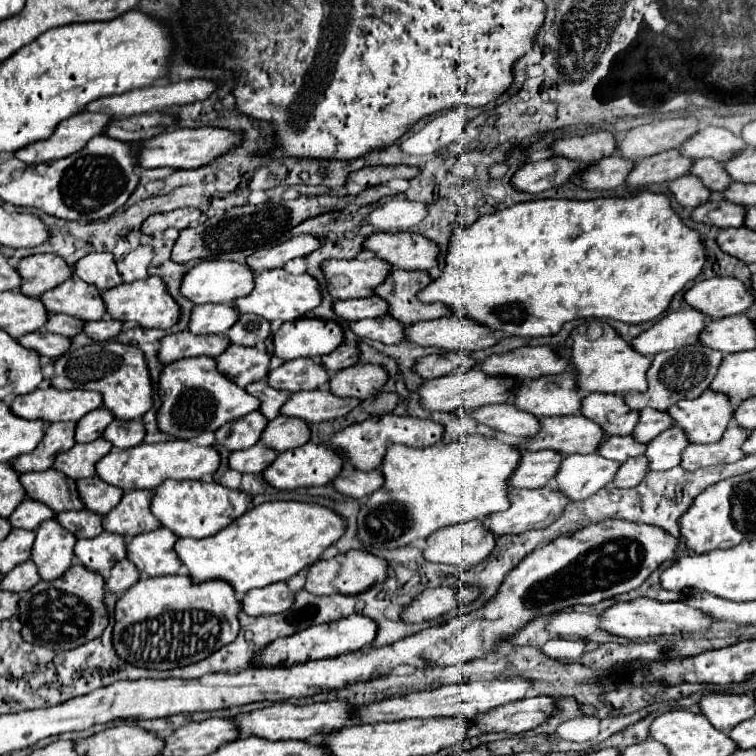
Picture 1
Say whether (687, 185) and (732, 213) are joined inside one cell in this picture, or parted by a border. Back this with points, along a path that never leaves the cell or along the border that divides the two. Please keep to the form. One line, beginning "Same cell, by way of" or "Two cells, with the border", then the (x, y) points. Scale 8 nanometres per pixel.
Two cells, with the border (691, 212), (694, 208), (697, 208), (698, 206), (701, 206), (702, 204), (709, 202), (713, 197)

